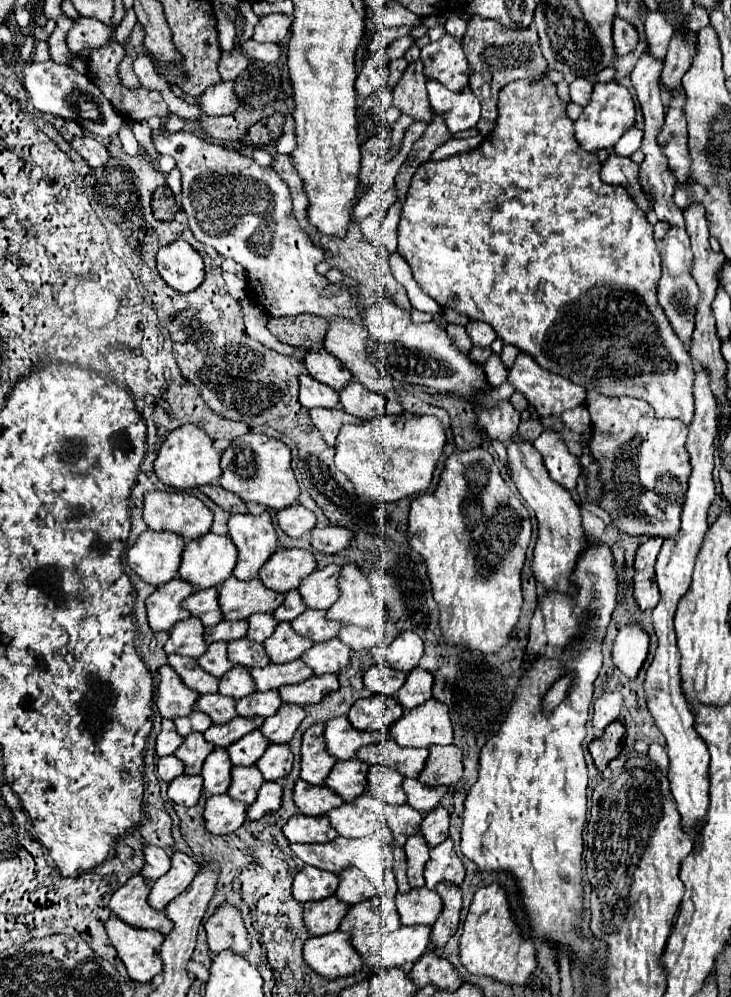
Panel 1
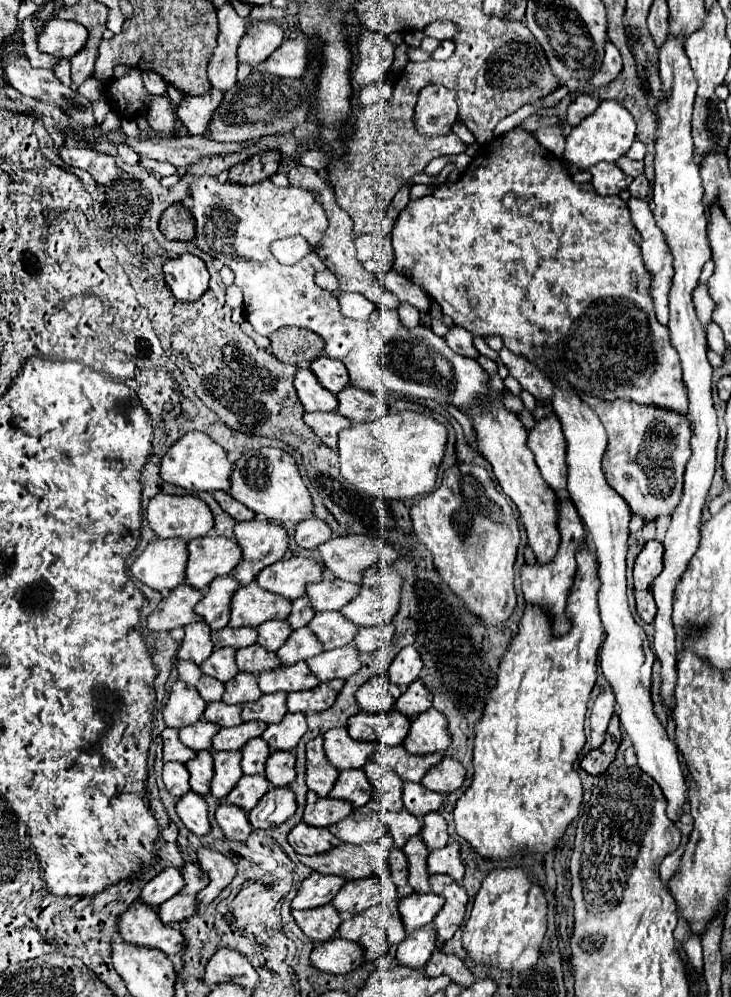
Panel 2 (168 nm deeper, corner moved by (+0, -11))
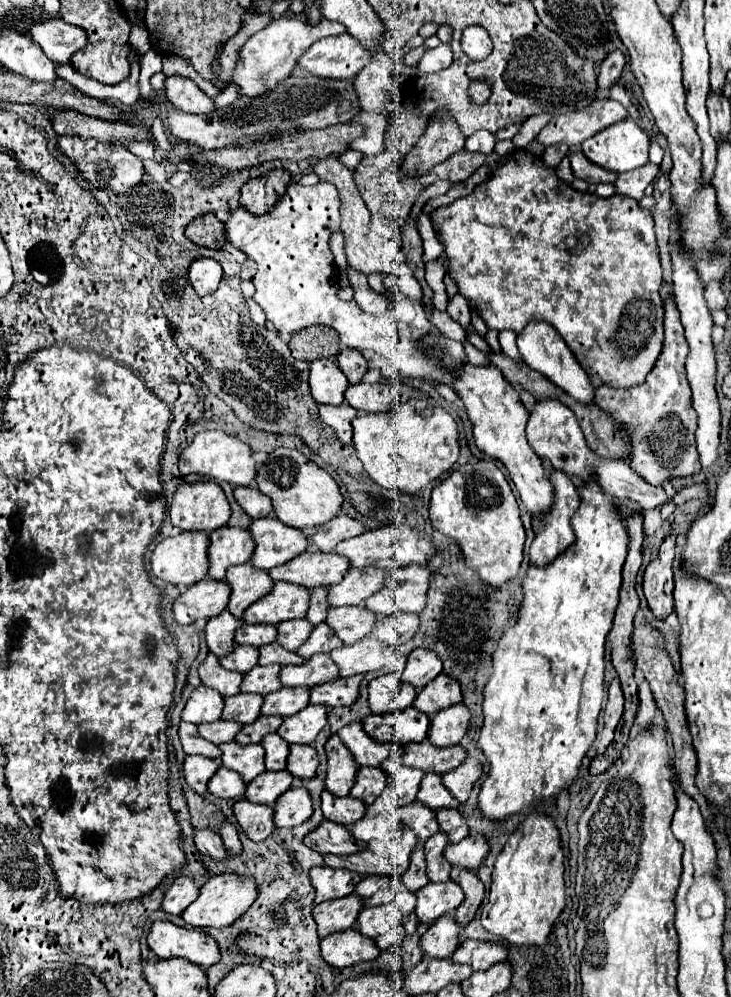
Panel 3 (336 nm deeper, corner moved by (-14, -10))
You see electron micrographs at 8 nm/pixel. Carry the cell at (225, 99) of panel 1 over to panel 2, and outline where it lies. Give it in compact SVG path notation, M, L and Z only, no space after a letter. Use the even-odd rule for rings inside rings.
M211 88L207 94L201 96L183 96L181 104L177 106L177 118L187 126L189 134L205 134L211 122L211 114L221 104L223 92Z

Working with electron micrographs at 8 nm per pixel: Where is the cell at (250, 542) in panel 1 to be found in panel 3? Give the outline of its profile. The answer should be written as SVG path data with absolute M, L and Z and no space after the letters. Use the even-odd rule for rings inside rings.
M277 517L255 519L249 527L255 539L255 553L251 557L253 567L273 569L279 567L307 549L307 537L295 527L287 527Z

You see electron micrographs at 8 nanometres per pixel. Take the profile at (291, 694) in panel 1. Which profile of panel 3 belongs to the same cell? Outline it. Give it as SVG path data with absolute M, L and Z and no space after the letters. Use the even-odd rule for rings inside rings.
M353 675L353 677L337 677L335 681L315 685L311 689L311 703L313 705L327 705L327 707L341 707L341 705L351 705L355 703L359 695L359 683L363 675Z

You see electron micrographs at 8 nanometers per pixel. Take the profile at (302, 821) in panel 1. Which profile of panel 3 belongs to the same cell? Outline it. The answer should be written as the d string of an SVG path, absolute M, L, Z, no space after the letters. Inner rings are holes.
M327 819L305 837L305 845L321 855L327 855L327 853L349 855L349 853L359 853L367 847L367 843L355 839L347 827Z

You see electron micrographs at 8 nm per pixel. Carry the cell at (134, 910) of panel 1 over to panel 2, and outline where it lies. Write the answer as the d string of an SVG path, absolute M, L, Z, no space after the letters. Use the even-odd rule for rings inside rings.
M145 902L131 904L119 914L117 928L125 942L163 950L167 956L175 956L185 950L185 938L177 928L169 928L159 922L157 912Z

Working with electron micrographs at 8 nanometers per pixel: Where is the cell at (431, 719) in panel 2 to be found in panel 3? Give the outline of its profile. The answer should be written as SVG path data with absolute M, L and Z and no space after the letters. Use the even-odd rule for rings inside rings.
M457 703L457 705L451 705L451 707L439 711L431 719L429 741L435 747L457 745L469 727L469 719L471 719L469 707L465 707L463 703Z

